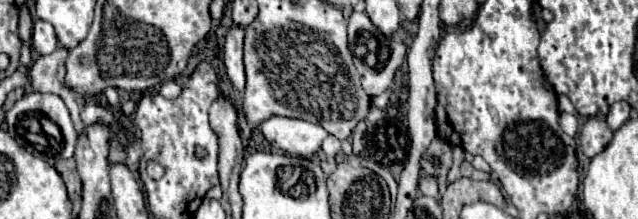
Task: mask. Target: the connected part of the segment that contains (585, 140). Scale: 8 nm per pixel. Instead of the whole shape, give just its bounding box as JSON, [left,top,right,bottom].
[580,117,614,159]

